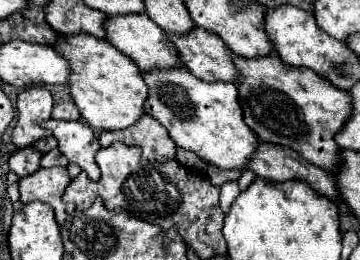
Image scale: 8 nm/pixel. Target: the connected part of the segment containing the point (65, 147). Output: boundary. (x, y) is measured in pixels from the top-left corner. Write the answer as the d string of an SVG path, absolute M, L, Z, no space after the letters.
M47 120L45 122L45 128L53 132L53 136L57 138L59 142L59 150L61 154L81 166L91 180L99 180L101 178L101 172L99 172L99 166L95 164L95 152L101 148L99 146L99 140L95 138L93 130L77 120Z

